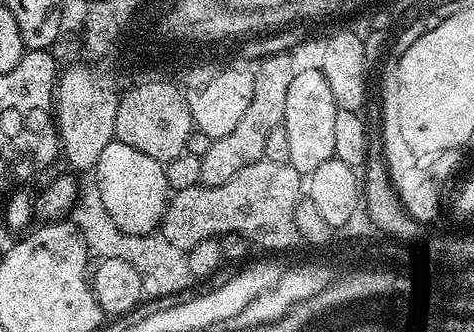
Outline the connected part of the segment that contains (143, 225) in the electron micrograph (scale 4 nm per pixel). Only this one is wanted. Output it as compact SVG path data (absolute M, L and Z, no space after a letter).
M114 141L99 156L95 178L103 209L118 231L124 234L151 235L160 228L171 194L162 163L147 157L147 153L139 153L139 149L131 149L131 145Z

